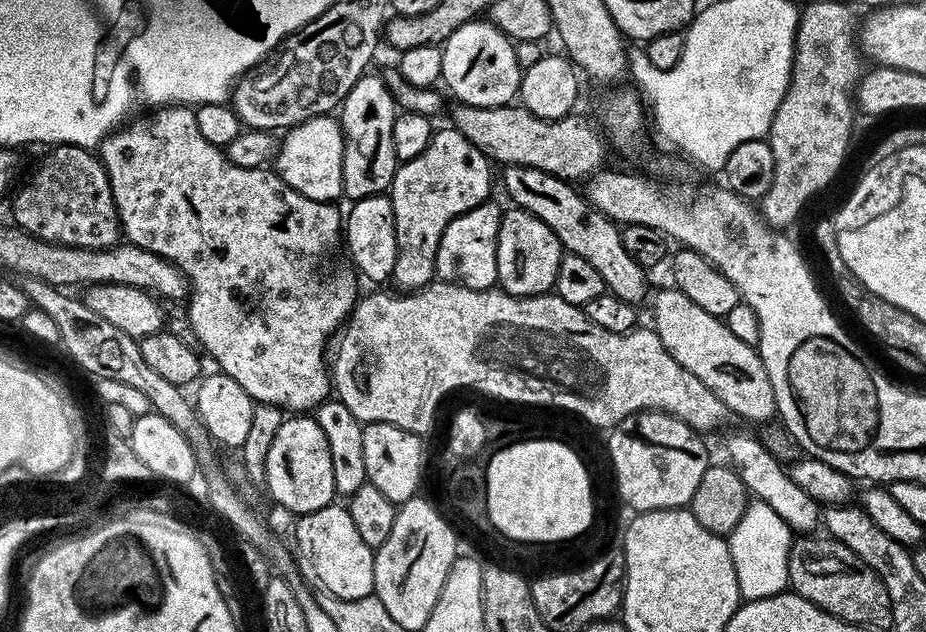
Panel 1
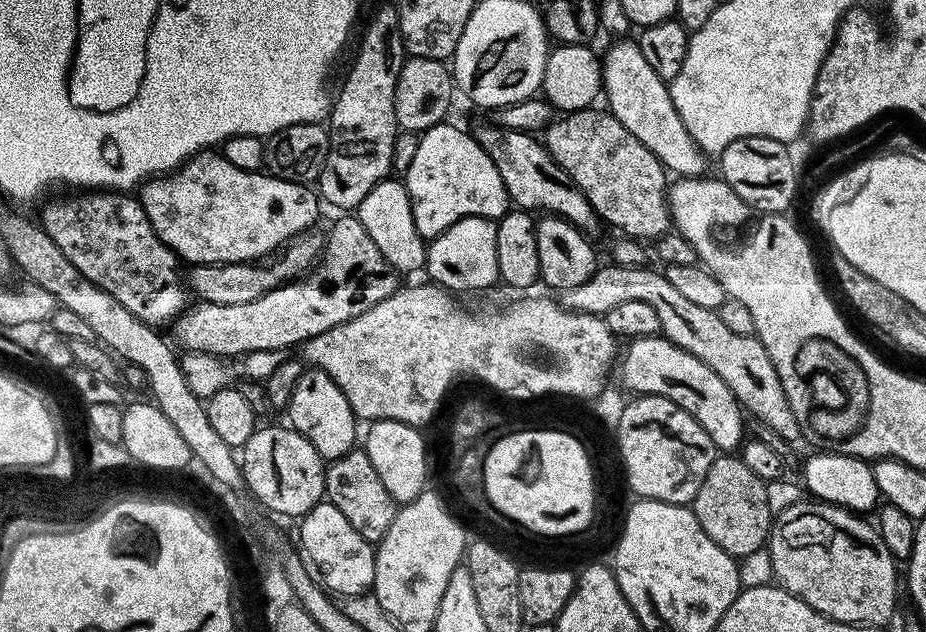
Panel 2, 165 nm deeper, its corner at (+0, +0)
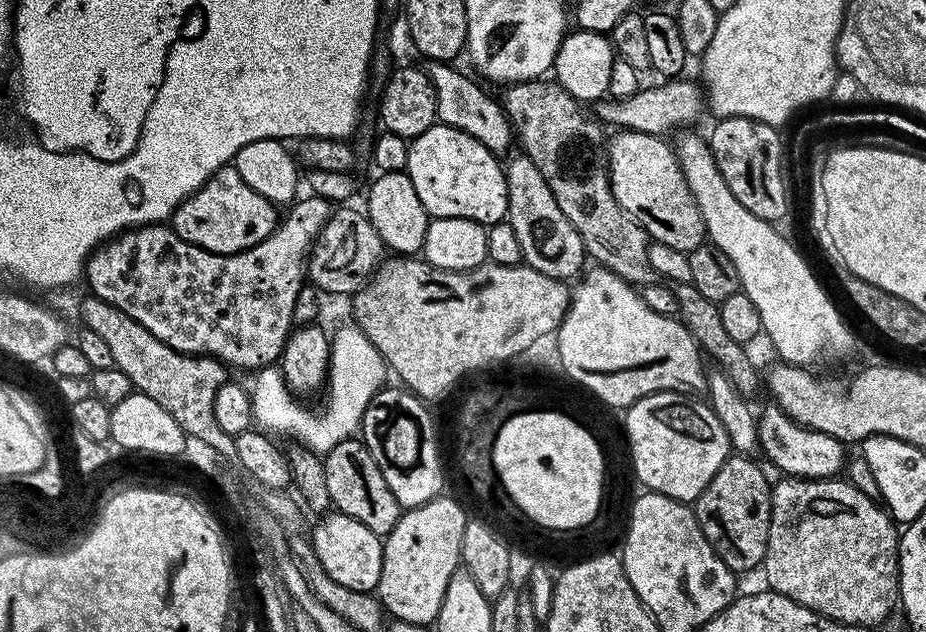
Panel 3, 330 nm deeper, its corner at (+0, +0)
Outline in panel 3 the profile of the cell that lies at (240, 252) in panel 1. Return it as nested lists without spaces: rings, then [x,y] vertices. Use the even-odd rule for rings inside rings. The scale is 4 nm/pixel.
[[[235,166],[218,169],[192,196],[187,196],[170,217],[170,226],[183,240],[202,250],[229,256],[262,242],[276,229],[277,205],[270,203],[258,190],[250,190],[242,182]]]

